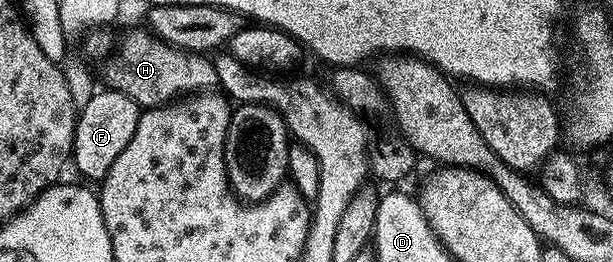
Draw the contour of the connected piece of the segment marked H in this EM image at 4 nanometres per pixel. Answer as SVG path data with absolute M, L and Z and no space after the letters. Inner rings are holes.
M145 30L130 34L123 52L106 72L105 80L112 91L127 94L142 110L164 108L190 94L218 87L215 66L208 55L181 52Z

